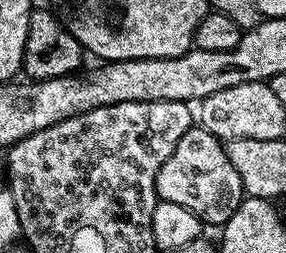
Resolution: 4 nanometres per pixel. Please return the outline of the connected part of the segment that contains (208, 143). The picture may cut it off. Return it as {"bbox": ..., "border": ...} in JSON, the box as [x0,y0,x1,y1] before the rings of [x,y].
{"bbox":[156,125,245,225],"border":[[[194,125],[182,133],[182,141],[166,157],[166,165],[156,178],[156,193],[163,202],[182,205],[190,209],[201,221],[201,224],[216,223],[222,225],[238,209],[241,199],[245,198],[242,177],[238,177],[225,144],[216,135],[211,135],[206,128]]]}

